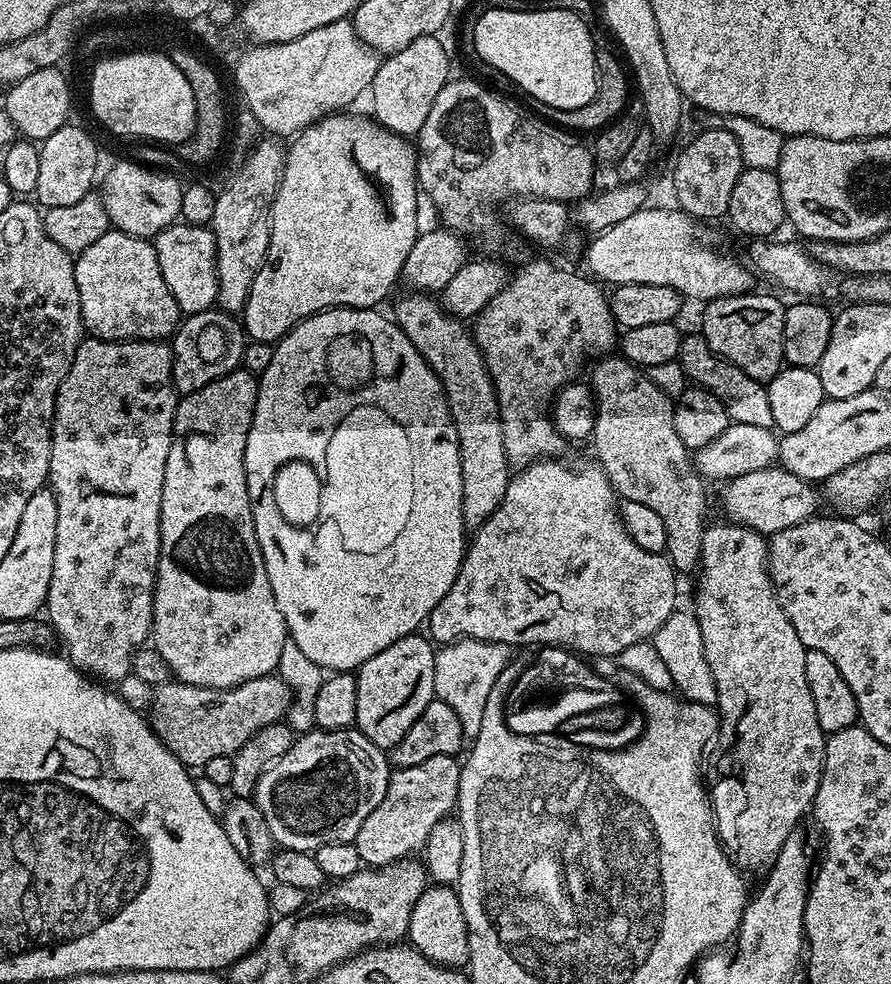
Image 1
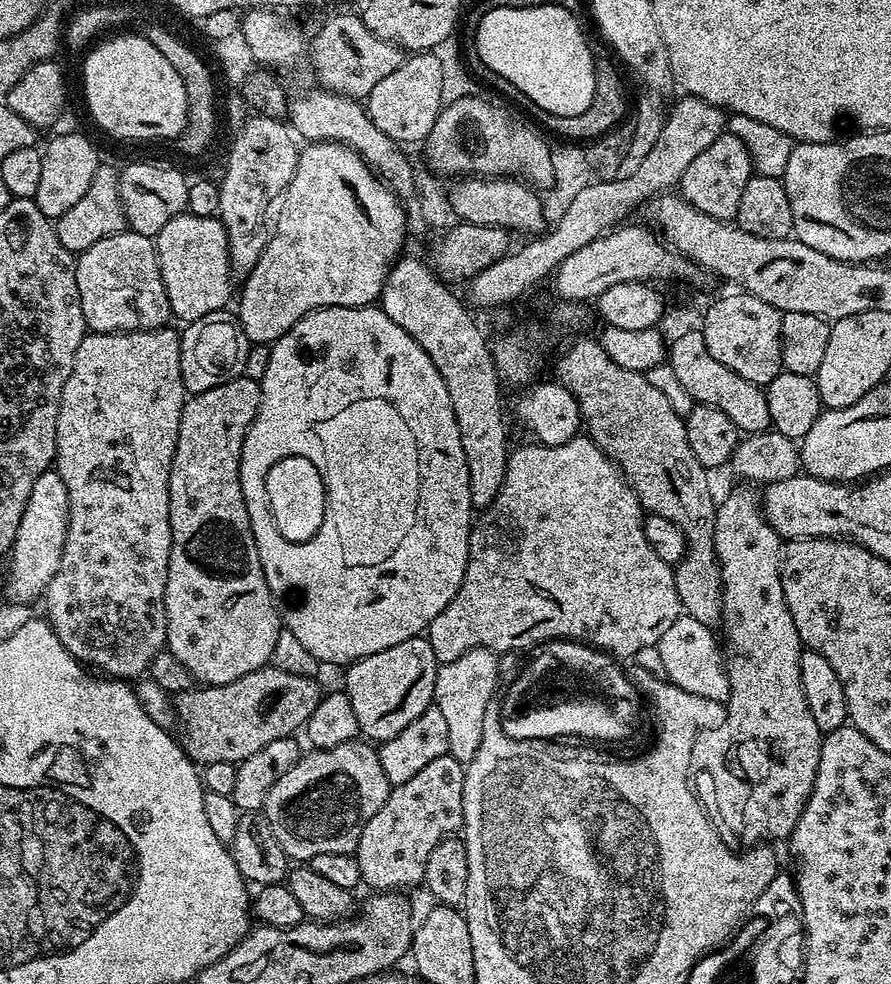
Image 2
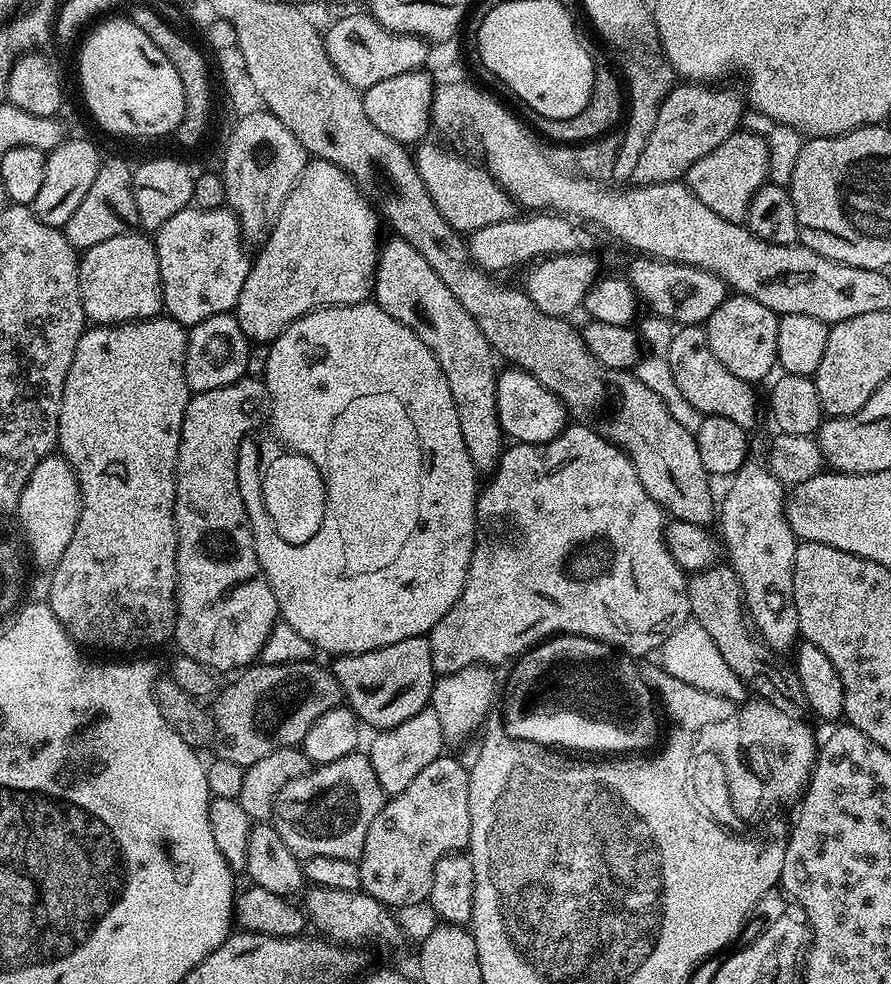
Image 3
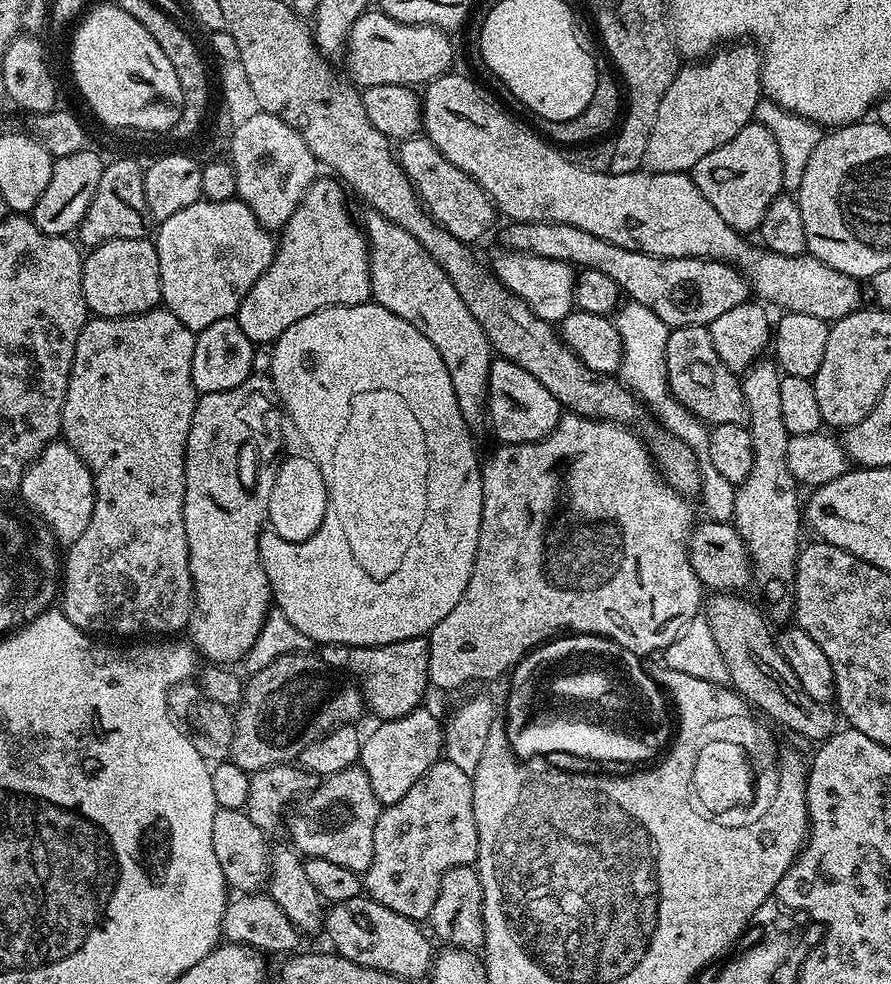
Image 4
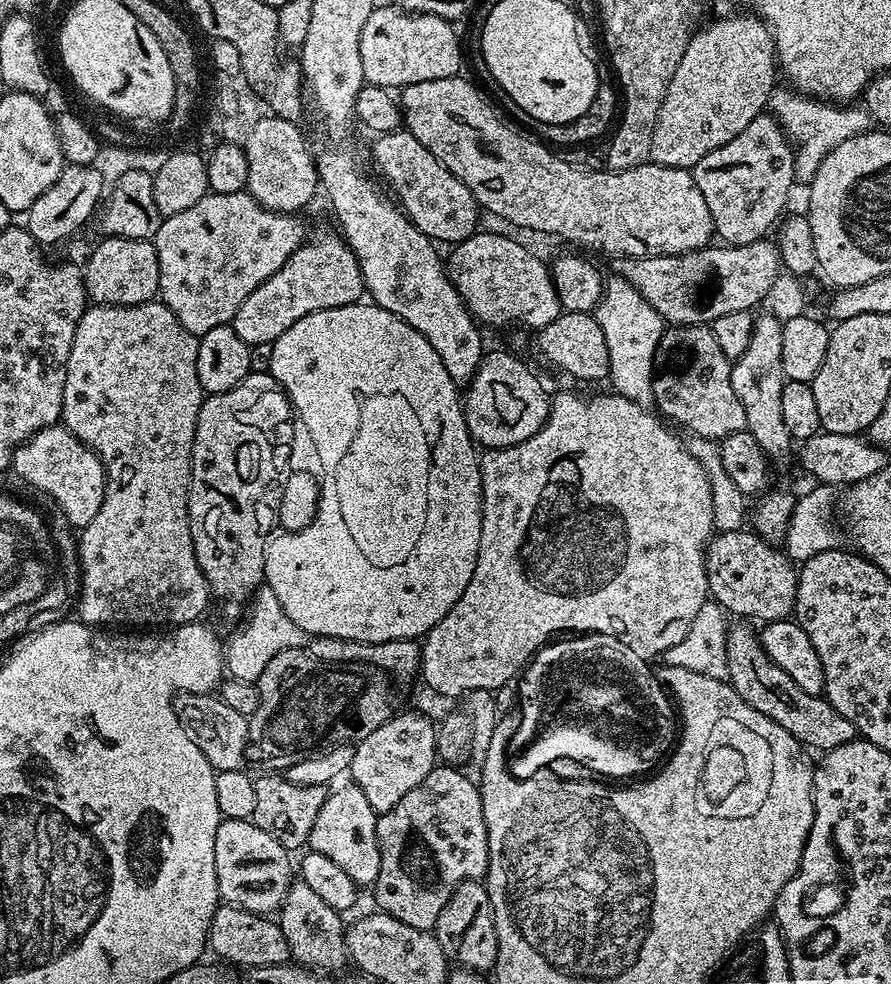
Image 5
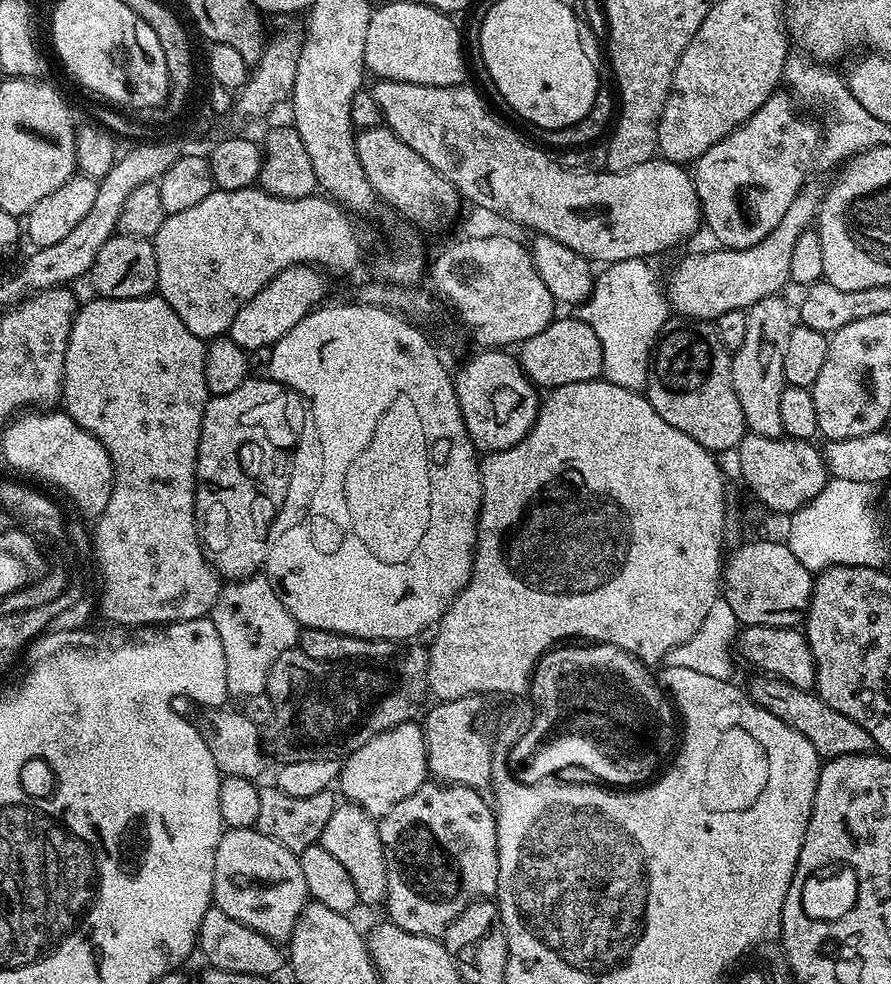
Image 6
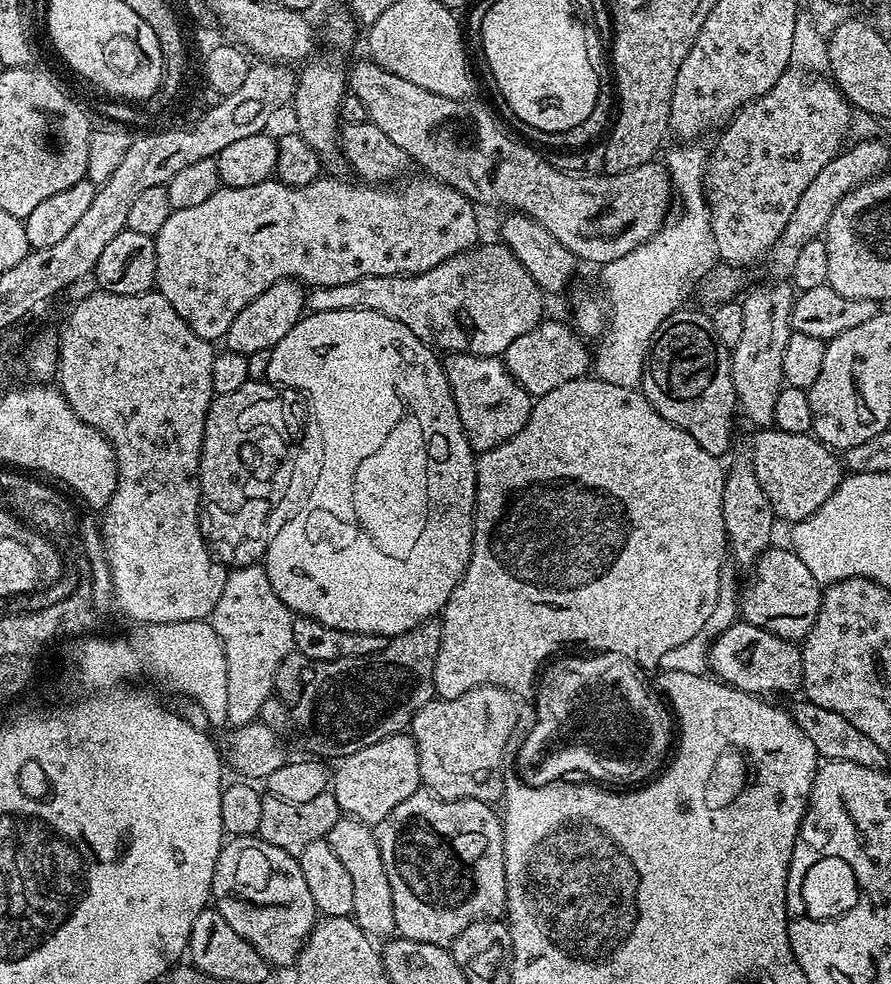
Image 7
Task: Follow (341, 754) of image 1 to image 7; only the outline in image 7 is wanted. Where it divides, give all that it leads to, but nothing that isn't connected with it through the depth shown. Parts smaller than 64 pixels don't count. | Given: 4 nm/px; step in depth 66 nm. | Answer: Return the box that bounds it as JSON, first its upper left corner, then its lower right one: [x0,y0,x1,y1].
[326,818,396,938]

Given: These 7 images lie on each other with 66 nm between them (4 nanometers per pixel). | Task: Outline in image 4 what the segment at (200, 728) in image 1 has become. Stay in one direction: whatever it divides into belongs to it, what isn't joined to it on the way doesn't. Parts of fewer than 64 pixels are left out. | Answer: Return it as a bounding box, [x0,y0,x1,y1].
[230,652,366,774]

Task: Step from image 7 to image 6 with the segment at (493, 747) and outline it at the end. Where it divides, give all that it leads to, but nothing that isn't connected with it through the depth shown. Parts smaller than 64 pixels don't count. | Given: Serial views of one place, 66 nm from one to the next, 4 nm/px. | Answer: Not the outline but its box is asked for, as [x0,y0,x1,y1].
[422,696,493,790]

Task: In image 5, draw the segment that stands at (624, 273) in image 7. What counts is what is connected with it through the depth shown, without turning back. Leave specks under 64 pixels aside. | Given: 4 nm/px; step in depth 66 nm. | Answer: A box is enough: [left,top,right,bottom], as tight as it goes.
[594,275,666,409]

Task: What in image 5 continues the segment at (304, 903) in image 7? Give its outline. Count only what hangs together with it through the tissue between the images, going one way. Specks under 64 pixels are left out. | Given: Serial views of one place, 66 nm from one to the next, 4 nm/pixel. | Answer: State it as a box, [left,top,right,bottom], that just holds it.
[214,819,294,916]

